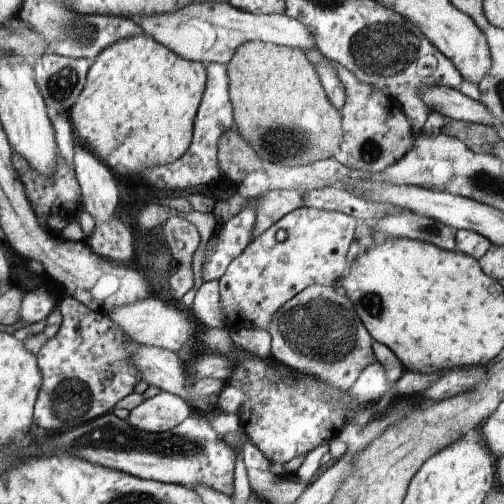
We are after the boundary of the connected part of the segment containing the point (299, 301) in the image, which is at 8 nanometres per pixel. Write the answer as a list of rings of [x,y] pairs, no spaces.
[[[310,285],[293,296],[273,314],[273,320],[265,328],[271,336],[270,360],[298,375],[309,375],[322,383],[347,391],[357,378],[372,363],[377,361],[372,354],[372,338],[357,315],[353,302],[339,288]]]

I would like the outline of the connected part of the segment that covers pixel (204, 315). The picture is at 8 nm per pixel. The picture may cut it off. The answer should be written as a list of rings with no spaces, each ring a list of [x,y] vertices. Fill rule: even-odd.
[[[216,279],[203,282],[196,291],[190,314],[210,329],[228,330],[227,316],[219,293],[219,282]]]

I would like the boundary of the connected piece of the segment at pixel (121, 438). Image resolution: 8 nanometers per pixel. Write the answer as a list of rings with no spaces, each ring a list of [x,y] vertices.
[[[110,411],[50,440],[95,465],[161,483],[174,483],[194,489],[199,486],[210,487],[230,497],[235,491],[237,450],[230,446],[227,436],[224,436],[228,430],[241,430],[238,414],[224,413],[222,416],[219,411],[210,414],[192,411],[188,418],[172,430],[152,434],[138,430],[126,419],[120,419]]]

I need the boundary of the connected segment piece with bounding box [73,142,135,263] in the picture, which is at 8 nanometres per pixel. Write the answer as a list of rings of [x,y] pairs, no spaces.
[[[76,143],[73,146],[73,169],[76,171],[77,181],[81,185],[81,210],[88,212],[95,218],[95,227],[87,240],[89,247],[98,255],[111,258],[119,263],[130,262],[134,254],[133,235],[130,228],[127,228],[116,216],[116,206],[118,206],[118,186],[116,186],[117,176],[106,164],[104,164],[92,151],[82,144]]]

